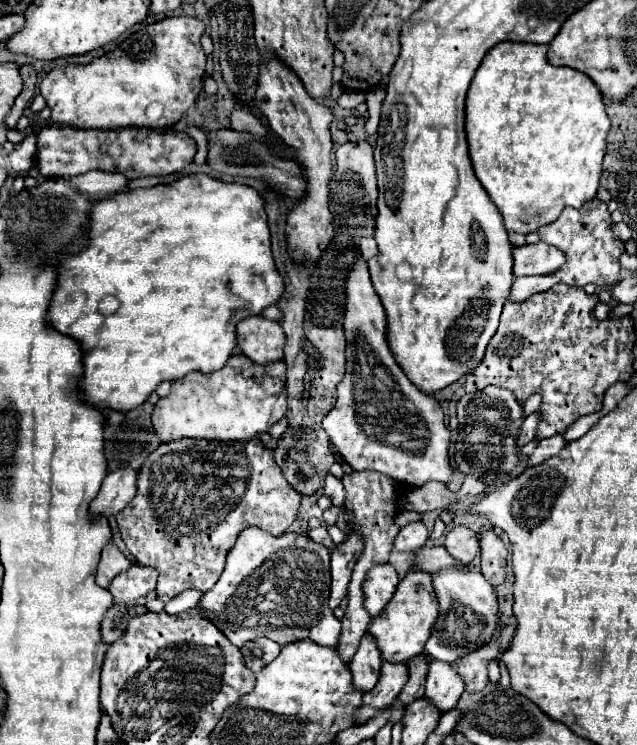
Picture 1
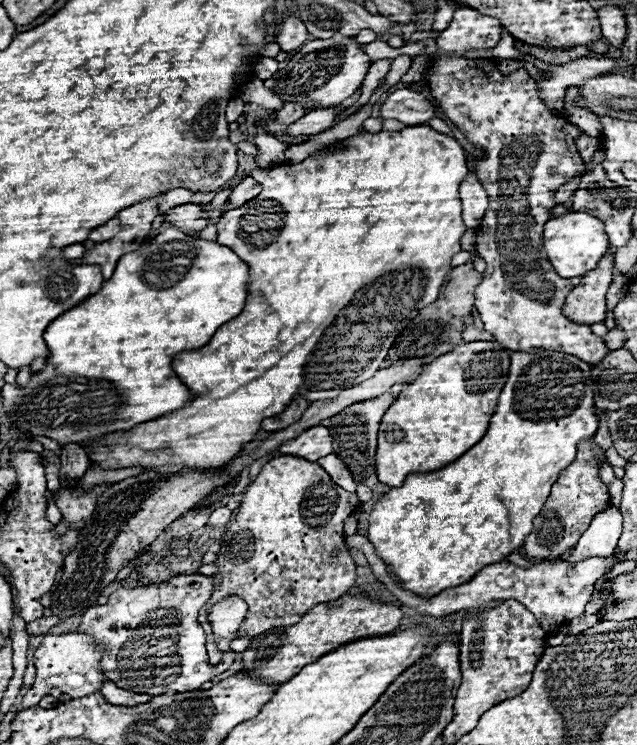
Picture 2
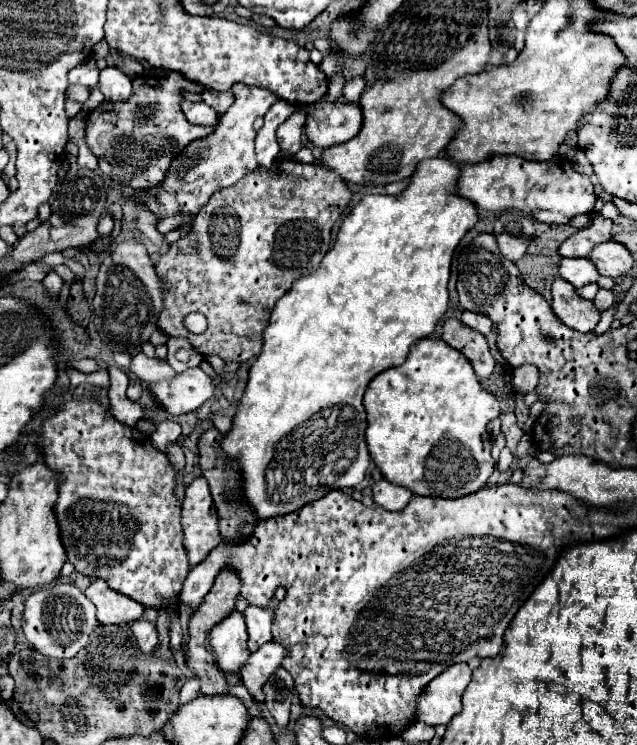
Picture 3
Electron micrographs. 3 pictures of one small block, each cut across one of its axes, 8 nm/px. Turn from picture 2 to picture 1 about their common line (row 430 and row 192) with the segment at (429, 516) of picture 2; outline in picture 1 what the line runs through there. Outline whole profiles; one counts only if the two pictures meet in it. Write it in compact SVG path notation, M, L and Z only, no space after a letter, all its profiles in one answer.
M504 42L494 46L484 56L466 94L464 130L472 168L502 214L508 232L536 232L536 228L556 220L566 206L580 208L592 200L600 186L604 144L610 128L600 90L576 70L550 66L546 52L548 46L542 44Z

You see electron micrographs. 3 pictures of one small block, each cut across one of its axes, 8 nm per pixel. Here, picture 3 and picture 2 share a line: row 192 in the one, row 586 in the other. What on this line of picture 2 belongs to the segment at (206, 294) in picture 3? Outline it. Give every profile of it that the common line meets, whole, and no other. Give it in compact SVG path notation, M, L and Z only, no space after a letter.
M280 456L270 460L256 480L244 490L236 516L226 526L226 534L220 540L218 552L218 572L214 574L214 592L206 606L226 598L240 596L248 602L248 614L244 624L238 628L236 638L256 636L276 626L296 624L310 608L332 602L344 596L356 578L356 566L346 548L346 536L342 522L356 512L360 500L354 492L346 492L336 486L318 462L310 462L298 456Z

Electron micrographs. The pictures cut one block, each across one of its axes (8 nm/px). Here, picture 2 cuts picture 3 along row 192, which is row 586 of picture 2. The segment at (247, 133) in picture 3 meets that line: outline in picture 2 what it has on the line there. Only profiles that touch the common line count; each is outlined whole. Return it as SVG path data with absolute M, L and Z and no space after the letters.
M180 574L168 582L136 586L132 590L118 588L104 606L90 606L86 610L78 630L98 638L104 648L102 672L124 690L150 696L198 690L234 662L234 656L224 656L218 666L212 666L206 656L204 628L198 624L198 610L208 602L212 590L212 576L202 574Z

